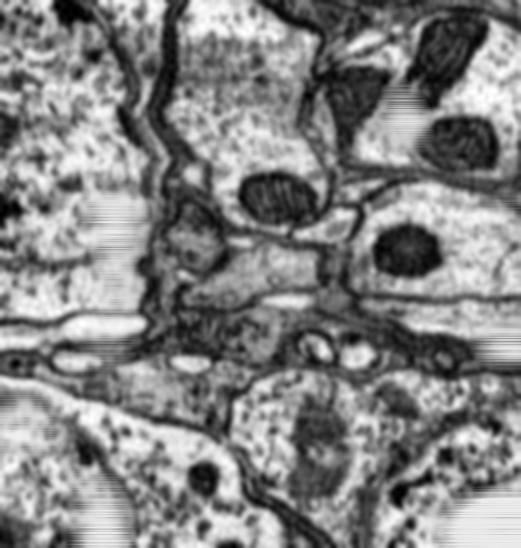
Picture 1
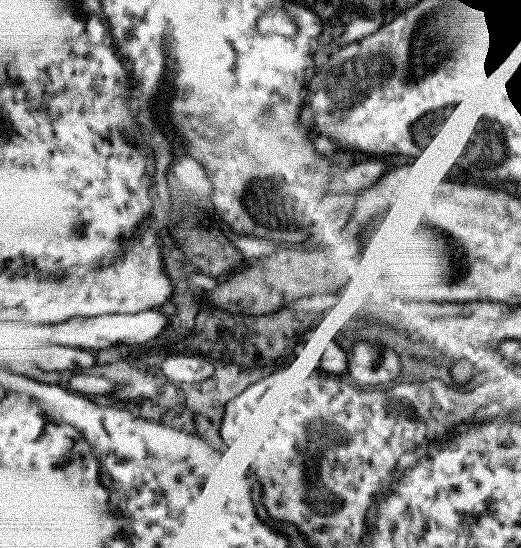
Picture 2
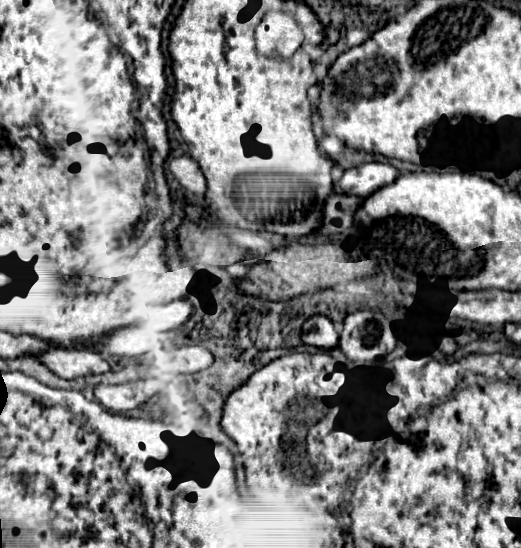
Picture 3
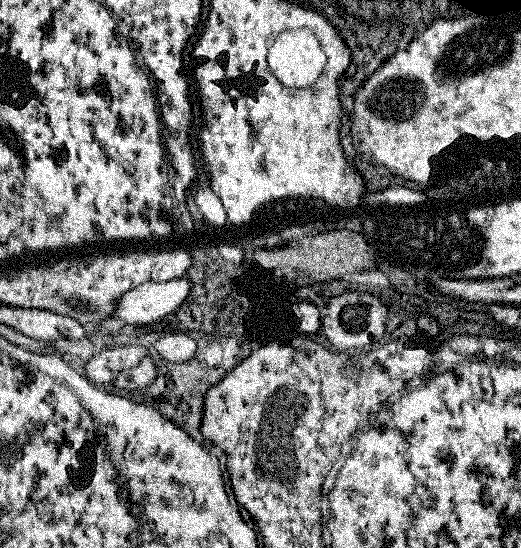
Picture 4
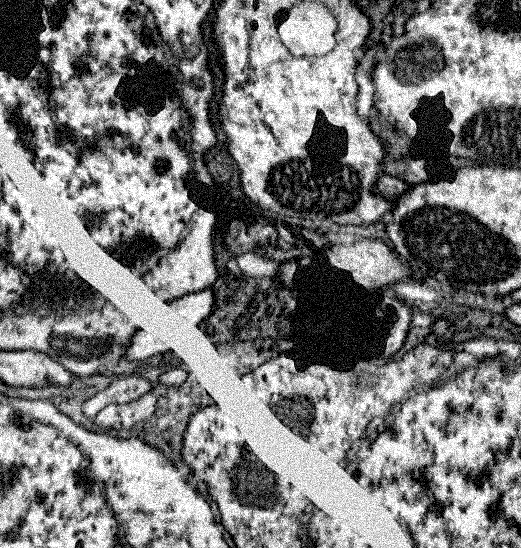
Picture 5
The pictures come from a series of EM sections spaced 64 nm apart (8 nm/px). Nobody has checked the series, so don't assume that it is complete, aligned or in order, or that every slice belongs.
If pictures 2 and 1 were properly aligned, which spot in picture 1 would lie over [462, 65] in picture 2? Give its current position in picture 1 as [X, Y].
[474, 76]

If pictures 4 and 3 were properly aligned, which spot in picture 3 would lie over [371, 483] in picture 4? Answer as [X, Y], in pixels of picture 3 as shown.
[383, 490]

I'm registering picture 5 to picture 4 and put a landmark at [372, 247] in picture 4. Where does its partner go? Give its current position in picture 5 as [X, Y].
[390, 255]

